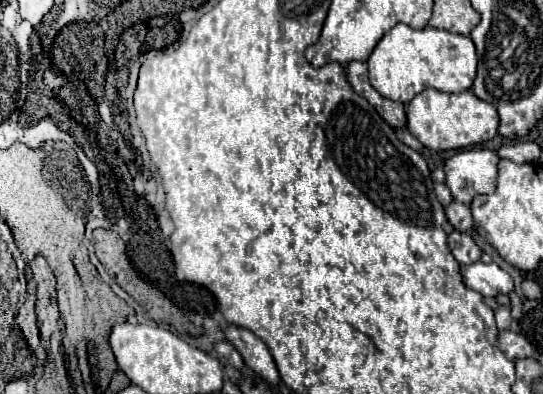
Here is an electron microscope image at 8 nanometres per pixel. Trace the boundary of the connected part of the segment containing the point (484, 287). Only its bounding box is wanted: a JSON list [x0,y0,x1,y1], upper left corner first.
[462,262,514,296]

